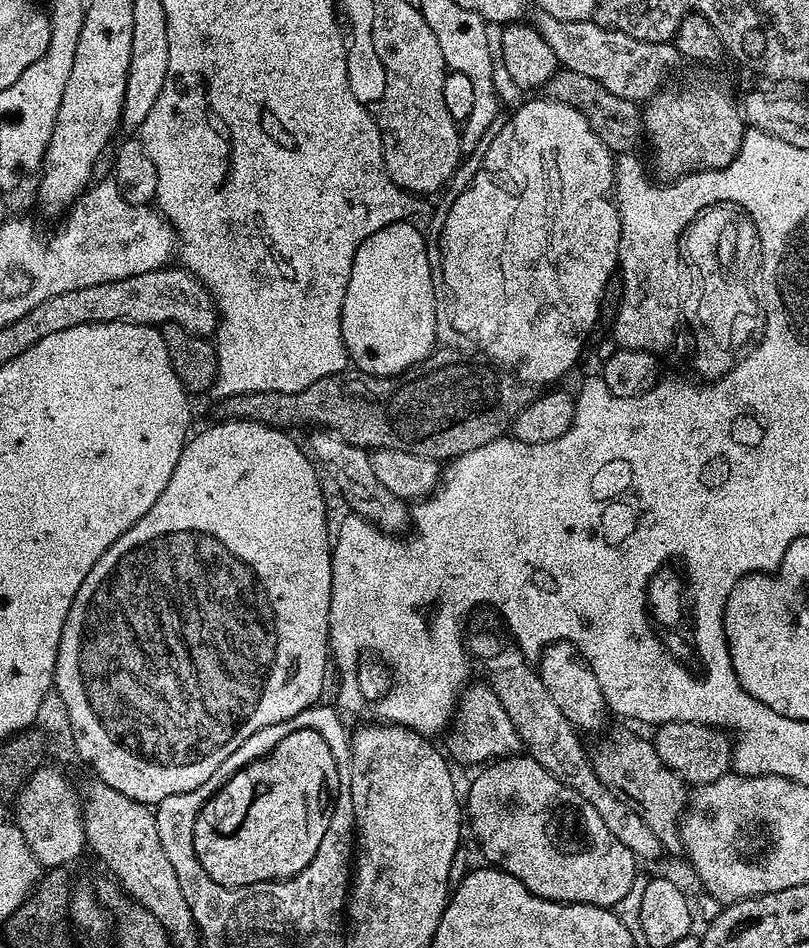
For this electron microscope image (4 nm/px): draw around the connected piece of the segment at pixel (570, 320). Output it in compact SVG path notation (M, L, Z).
M543 98L544 100L528 100L504 125L501 123L495 129L495 136L490 142L488 148L483 149L484 157L481 160L480 167L477 170L477 176L470 182L466 190L458 193L457 200L449 208L449 212L445 214L444 228L440 231L438 245L440 245L440 260L438 256L438 280L442 285L442 296L448 299L448 314L452 318L456 318L458 324L457 332L466 338L476 338L484 352L488 356L493 356L497 360L497 365L505 364L510 371L516 372L516 376L520 380L525 380L528 384L548 384L544 386L552 386L555 380L560 380L576 363L580 360L580 351L584 348L584 343L588 340L588 335L592 332L592 327L596 324L596 319L600 316L600 303L604 300L604 291L608 288L608 279L613 279L614 273L618 268L618 261L620 258L620 209L616 206L614 199L614 185L616 182L616 165L614 163L614 153L603 142L602 138L598 136L591 128L590 122L587 121L584 114L570 104L564 104L562 101L551 98Z

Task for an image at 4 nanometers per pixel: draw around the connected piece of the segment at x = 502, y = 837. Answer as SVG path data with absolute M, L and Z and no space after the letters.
M527 754L505 756L503 760L497 760L495 762L489 763L487 766L481 767L477 772L480 773L478 773L477 776L473 778L472 785L470 785L468 788L468 800L466 796L466 820L467 823L468 820L470 823L472 823L472 832L474 835L476 835L476 840L478 843L480 843L480 848L482 851L484 851L485 858L488 859L485 861L487 861L489 865L495 866L503 871L508 872L514 878L518 878L518 882L522 882L522 886L526 886L526 890L530 890L534 895L540 896L544 900L553 900L554 902L558 902L559 904L593 904L594 906L598 906L599 908L611 909L622 898L626 898L626 894L630 890L630 886L638 878L638 872L636 872L636 864L638 865L638 858L634 855L634 853L632 853L629 848L627 848L626 846L622 846L622 842L618 842L618 838L614 838L614 860L612 860L612 862L608 862L608 856L606 856L606 860L590 860L590 862L586 862L586 860L574 860L574 862L570 864L570 860L564 860L564 858L562 858L562 854L558 854L558 848L556 848L556 846L552 846L552 818L556 818L556 814L552 816L552 794L554 794L554 792L558 790L558 778L554 778L553 776L551 776L551 774L546 771L546 769L544 769L544 767L540 765L540 763L532 759L532 757Z

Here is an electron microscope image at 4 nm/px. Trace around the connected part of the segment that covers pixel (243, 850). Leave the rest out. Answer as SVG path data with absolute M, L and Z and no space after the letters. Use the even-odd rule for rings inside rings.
M294 730L294 734L286 734L282 738L282 742L278 742L278 746L274 746L274 750L269 756L265 756L264 759L258 760L254 764L256 772L274 774L274 792L270 792L270 788L268 788L258 800L254 800L252 806L248 806L244 826L234 824L234 822L228 824L228 810L230 812L244 810L246 789L248 786L250 788L256 788L256 786L252 786L252 780L246 782L241 773L230 782L226 782L220 792L208 799L206 818L196 818L194 822L194 826L198 826L198 832L202 832L202 836L210 836L210 840L206 838L204 842L212 842L212 846L218 848L214 852L196 852L204 873L216 884L227 888L237 888L267 880L273 882L288 880L291 876L296 876L310 862L310 858L314 858L314 853L318 850L319 843L322 842L322 834L326 834L330 807L328 808L327 802L324 801L324 791L328 788L328 768L332 767L330 746L326 746L326 738L322 738L322 734L318 734L314 730ZM240 783L244 784L244 790L239 790Z

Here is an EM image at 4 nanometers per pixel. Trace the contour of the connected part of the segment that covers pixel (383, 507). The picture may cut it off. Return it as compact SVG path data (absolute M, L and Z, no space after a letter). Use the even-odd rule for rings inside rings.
M328 429L313 431L310 438L310 447L313 457L319 462L323 473L337 483L344 498L349 503L351 511L355 515L363 516L365 520L372 522L380 512L378 524L383 531L389 534L400 534L410 524L410 508L405 501L400 500L390 490L378 482L374 468L370 464L369 453L362 448L346 442L337 432Z

